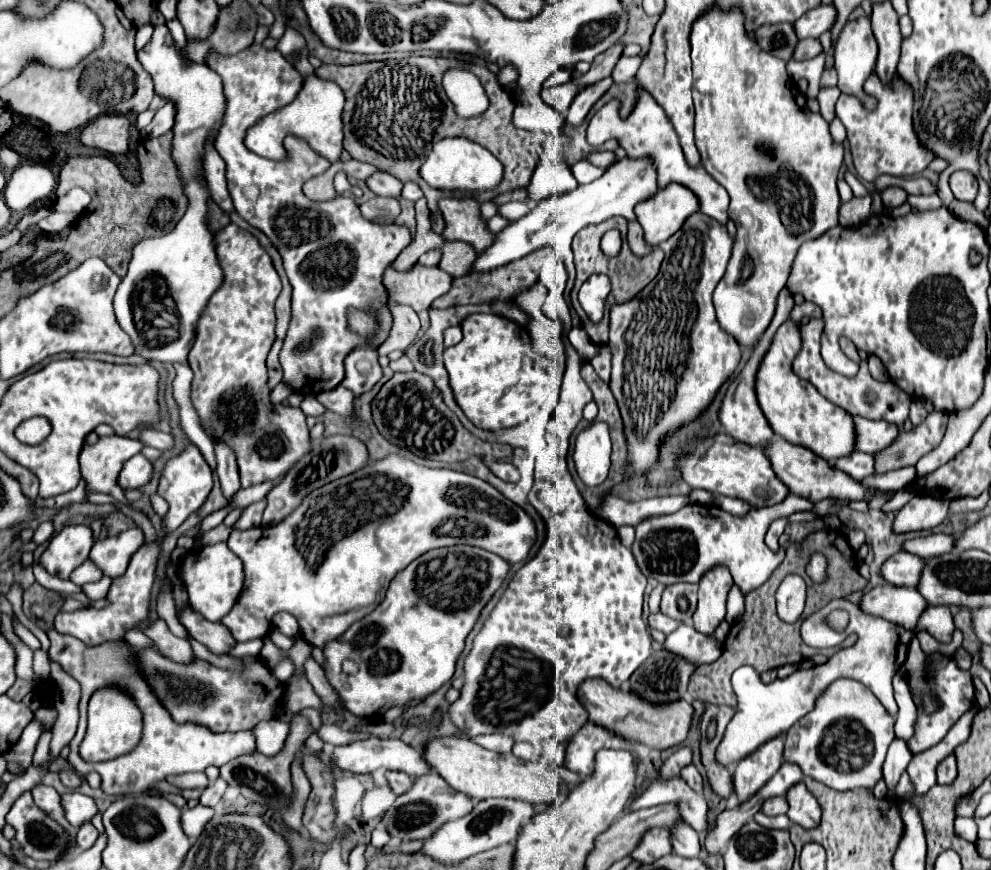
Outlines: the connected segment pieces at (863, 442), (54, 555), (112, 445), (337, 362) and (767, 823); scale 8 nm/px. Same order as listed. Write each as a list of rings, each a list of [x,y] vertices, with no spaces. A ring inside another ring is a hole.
[[[854,416],[854,424],[856,424],[856,450],[870,454],[888,448],[888,444],[892,444],[892,440],[896,440],[900,432],[896,424],[888,424],[886,420],[870,422],[866,418]]]
[[[84,524],[66,526],[62,532],[52,536],[52,542],[42,552],[38,564],[52,576],[68,580],[72,570],[80,566],[92,548],[92,530]]]
[[[104,436],[96,444],[86,444],[80,454],[82,478],[86,482],[86,494],[102,492],[114,496],[126,504],[124,490],[118,484],[120,470],[128,458],[138,454],[144,444],[138,438],[126,436]]]
[[[252,44],[250,48],[238,52],[236,56],[208,56],[208,66],[220,74],[224,82],[224,94],[226,94],[226,114],[224,114],[224,126],[218,132],[218,138],[214,142],[218,154],[226,162],[226,180],[228,180],[228,190],[232,196],[232,202],[236,206],[236,212],[254,228],[262,230],[276,250],[280,252],[284,260],[286,274],[292,284],[292,322],[288,328],[288,334],[284,338],[284,346],[280,352],[280,366],[282,366],[282,382],[286,382],[294,392],[298,394],[320,394],[326,390],[334,390],[342,378],[344,378],[344,356],[360,344],[356,336],[346,328],[346,314],[350,306],[356,308],[366,308],[370,304],[382,308],[384,320],[382,320],[382,330],[378,340],[384,342],[392,327],[392,315],[386,306],[387,292],[384,290],[383,275],[384,268],[410,244],[410,232],[404,226],[390,224],[388,228],[370,224],[368,220],[362,218],[360,208],[354,200],[344,200],[336,198],[330,202],[314,202],[308,200],[302,192],[302,186],[306,180],[312,176],[318,176],[320,172],[328,170],[330,160],[314,152],[306,140],[298,136],[286,136],[286,150],[288,150],[288,160],[284,162],[274,162],[266,160],[254,152],[250,152],[244,146],[244,132],[252,128],[252,124],[258,124],[264,116],[288,106],[296,94],[302,88],[302,74],[286,62],[286,58],[274,48],[266,50],[262,44]],[[314,330],[320,330],[322,336],[314,340],[314,344],[306,352],[296,352],[302,340],[314,338]]]
[[[758,812],[756,814],[756,818],[754,818],[760,826],[764,826],[764,828],[790,828],[790,820],[788,820],[788,816],[764,816],[764,812]]]

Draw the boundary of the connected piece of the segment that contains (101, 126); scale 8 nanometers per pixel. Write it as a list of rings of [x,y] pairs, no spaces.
[[[106,114],[96,122],[90,122],[82,134],[82,144],[90,148],[102,148],[113,154],[123,154],[129,150],[130,121],[120,114]]]

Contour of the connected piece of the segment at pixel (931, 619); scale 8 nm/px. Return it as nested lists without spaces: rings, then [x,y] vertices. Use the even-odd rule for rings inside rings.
[[[930,606],[930,608],[926,608],[924,614],[920,616],[920,624],[918,624],[918,630],[928,630],[942,644],[948,644],[948,640],[952,640],[954,628],[956,626],[952,622],[948,606]]]

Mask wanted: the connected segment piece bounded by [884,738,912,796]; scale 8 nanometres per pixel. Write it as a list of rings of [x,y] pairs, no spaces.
[[[894,738],[894,742],[888,748],[886,762],[884,762],[884,780],[888,784],[888,796],[894,796],[896,780],[906,770],[906,766],[908,766],[910,760],[912,760],[912,752],[910,752],[906,740]]]

